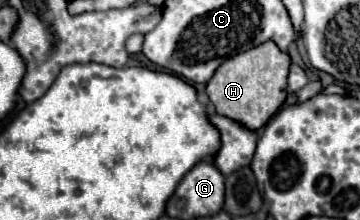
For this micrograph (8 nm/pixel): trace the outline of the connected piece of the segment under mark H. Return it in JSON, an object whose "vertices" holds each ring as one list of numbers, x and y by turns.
{"vertices":[[265,41,265,45,257,45,253,49,247,49,245,53,237,53,237,57,227,59,211,77,205,91,219,115,235,119,245,127,257,131,285,103,289,65,291,65,289,53,277,49,273,41]]}

